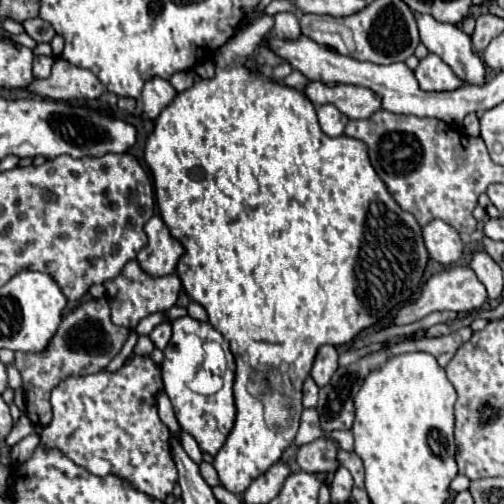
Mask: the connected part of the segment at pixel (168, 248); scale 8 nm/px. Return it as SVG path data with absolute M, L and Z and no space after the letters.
M153 216L145 224L147 232L147 248L137 254L137 262L143 272L149 276L165 276L175 272L177 260L183 254L183 246L179 240L171 238L165 222L159 216Z

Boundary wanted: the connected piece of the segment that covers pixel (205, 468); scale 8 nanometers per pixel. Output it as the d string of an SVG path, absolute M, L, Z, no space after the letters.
M203 462L201 466L199 466L199 470L201 470L201 476L203 476L203 480L213 488L213 486L219 486L221 482L219 482L219 478L217 478L217 472L215 472L215 468L211 466L211 464L207 464L207 462Z

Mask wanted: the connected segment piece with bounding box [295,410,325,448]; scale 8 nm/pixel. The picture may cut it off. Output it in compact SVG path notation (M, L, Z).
M303 410L301 414L301 426L299 426L299 432L297 432L297 438L295 438L295 446L303 446L303 444L309 444L317 438L325 436L323 430L319 428L319 418L317 418L317 410Z

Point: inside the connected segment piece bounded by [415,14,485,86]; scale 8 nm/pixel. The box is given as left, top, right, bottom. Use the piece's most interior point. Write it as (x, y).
(450, 43)

